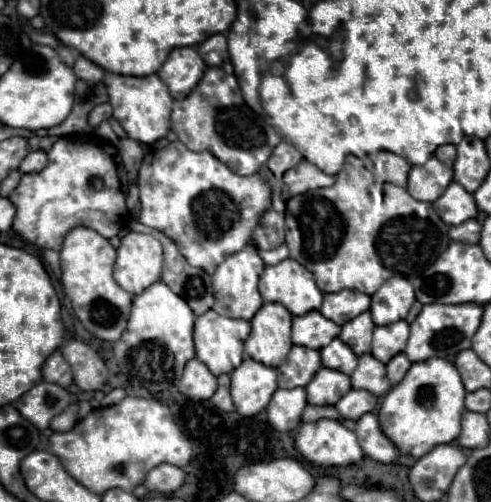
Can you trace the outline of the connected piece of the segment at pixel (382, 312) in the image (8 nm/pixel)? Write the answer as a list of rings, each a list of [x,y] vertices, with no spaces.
[[[389,278],[373,296],[371,296],[371,316],[377,326],[385,326],[397,320],[405,320],[409,308],[415,302],[415,292],[409,280]]]

